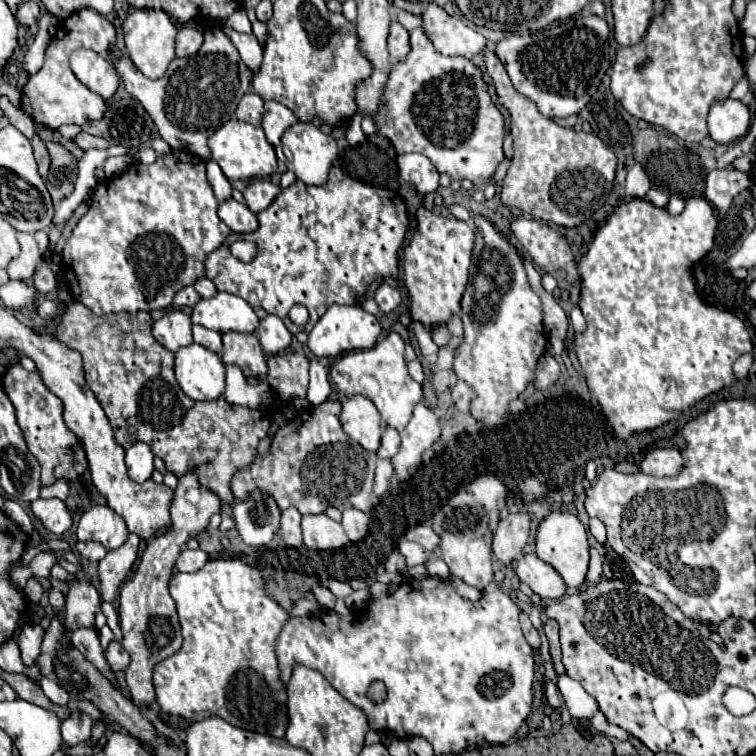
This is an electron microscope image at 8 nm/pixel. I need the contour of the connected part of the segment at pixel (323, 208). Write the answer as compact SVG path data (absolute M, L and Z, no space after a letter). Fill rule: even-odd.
M338 167L330 169L330 177L326 185L310 187L310 185L304 185L302 181L296 181L288 189L282 189L280 195L274 199L274 203L262 213L258 213L258 221L260 221L260 227L254 233L250 235L230 233L228 241L220 249L208 255L206 277L216 285L218 291L234 293L242 297L246 303L250 303L252 307L260 305L268 313L278 315L288 327L288 331L294 335L298 331L308 333L332 303L356 305L356 297L364 295L376 277L398 279L396 257L404 243L404 235L408 231L408 211L406 211L404 199L398 193L392 193L388 189L372 187L362 181L356 181L344 175ZM240 239L256 243L258 253L250 263L236 259L228 249L232 241L240 241ZM296 303L304 305L310 313L310 321L304 327L294 325L288 319L288 311Z

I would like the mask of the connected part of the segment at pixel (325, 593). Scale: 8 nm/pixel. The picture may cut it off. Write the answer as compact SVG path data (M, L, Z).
M316 587L314 589L314 595L316 595L316 599L322 603L322 605L326 605L326 607L330 607L330 609L334 609L334 603L336 603L336 597L328 591L328 589L322 589L322 587Z

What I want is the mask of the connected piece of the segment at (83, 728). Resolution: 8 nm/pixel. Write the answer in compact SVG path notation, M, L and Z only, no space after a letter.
M72 713L66 721L62 721L62 739L66 745L78 745L90 739L92 719L82 713Z

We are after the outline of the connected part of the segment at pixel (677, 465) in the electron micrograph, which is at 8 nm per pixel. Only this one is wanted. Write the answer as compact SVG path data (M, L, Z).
M654 449L640 463L642 473L658 475L658 477L662 475L674 477L682 471L682 467L684 467L684 459L678 449Z

